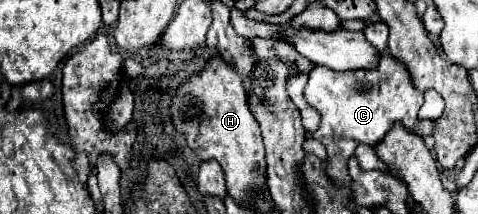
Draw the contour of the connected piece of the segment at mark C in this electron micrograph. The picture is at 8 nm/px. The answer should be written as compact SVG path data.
M391 56L381 58L381 68L377 70L349 70L335 72L331 68L315 66L309 72L309 82L303 90L309 106L321 114L321 124L315 130L315 140L327 148L325 172L333 186L351 186L347 172L347 162L353 156L357 144L377 146L395 122L401 122L409 132L425 138L435 130L435 120L421 120L419 108L423 104L423 94L409 84L409 72L397 64Z

